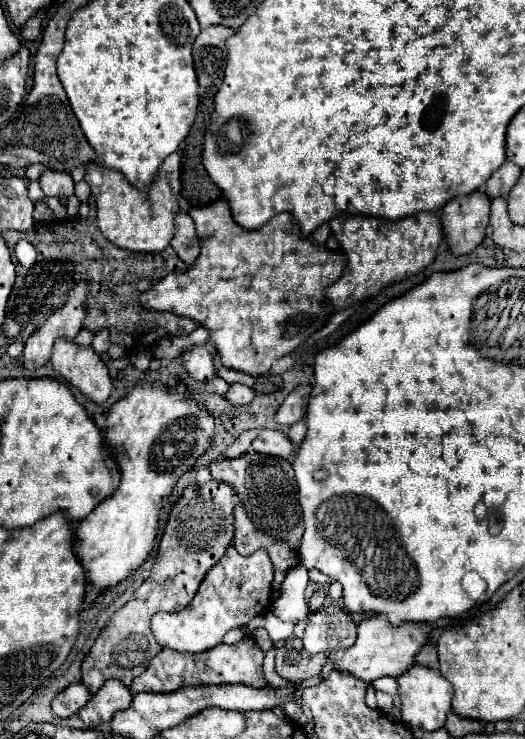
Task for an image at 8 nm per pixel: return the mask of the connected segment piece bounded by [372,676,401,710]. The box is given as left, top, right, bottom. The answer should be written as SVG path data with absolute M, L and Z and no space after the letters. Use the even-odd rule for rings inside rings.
M386 676L386 677L377 679L372 683L372 685L373 687L375 687L376 690L389 693L393 697L394 706L399 710L401 710L400 696L397 691L398 684L396 682L396 678Z

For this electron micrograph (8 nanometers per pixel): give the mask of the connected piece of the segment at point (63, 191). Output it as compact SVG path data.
M44 170L38 178L40 188L44 190L46 196L54 198L68 198L74 194L74 182L72 176L66 172L54 172L54 170Z

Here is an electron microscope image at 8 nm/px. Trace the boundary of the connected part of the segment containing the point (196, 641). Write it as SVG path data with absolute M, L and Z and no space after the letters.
M230 546L224 558L214 568L210 568L190 606L174 614L156 614L152 618L152 632L156 642L160 646L188 654L198 654L218 646L230 628L248 624L270 606L272 576L274 570L268 554L258 550L250 556L240 556L234 546Z

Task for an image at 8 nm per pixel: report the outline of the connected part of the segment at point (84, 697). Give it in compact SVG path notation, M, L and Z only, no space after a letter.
M78 682L78 684L70 684L66 690L62 690L54 700L52 700L52 712L60 718L70 718L74 714L78 714L78 710L82 706L86 706L86 702L90 700L90 692L88 688Z

